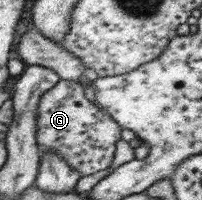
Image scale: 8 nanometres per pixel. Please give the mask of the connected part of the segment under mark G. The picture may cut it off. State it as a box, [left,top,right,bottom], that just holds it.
[35,79,121,177]

